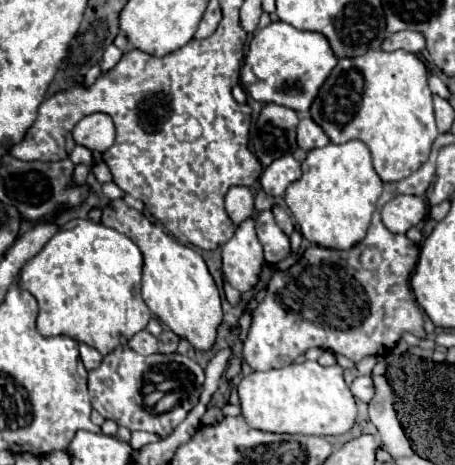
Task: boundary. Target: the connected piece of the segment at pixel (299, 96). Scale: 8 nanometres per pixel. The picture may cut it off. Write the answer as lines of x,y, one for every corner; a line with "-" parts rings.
273,22
263,30
255,30
249,42
243,68
241,68
239,84
245,90
245,94
249,94
257,102
273,102
273,104
281,104
281,106
307,114
311,102
315,100
319,92
319,86
329,76
329,72
335,68
335,64
337,64
337,58
333,56
325,36
319,36
319,32
299,32
291,24
285,24
285,22

